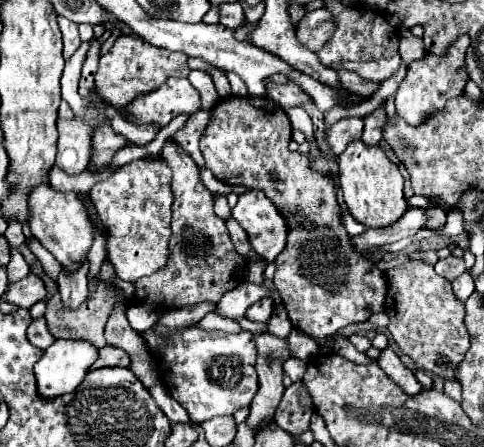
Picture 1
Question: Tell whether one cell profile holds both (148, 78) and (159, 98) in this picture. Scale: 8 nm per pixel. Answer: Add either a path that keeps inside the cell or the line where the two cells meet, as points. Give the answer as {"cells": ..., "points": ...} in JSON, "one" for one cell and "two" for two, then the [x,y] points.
{"cells":"two","points":[[120,108],[127,105],[127,102],[133,101],[139,94],[150,93],[150,91],[158,89],[170,77],[188,78]]}

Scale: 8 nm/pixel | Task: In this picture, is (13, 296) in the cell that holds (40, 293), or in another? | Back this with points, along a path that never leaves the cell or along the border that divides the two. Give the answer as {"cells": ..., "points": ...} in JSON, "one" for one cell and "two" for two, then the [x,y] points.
{"cells":"one","points":[[27,298]]}

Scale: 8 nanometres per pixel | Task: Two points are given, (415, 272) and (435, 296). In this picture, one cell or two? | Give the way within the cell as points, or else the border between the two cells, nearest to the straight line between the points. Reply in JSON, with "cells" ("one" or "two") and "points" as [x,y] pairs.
{"cells":"one","points":[[426,284]]}

